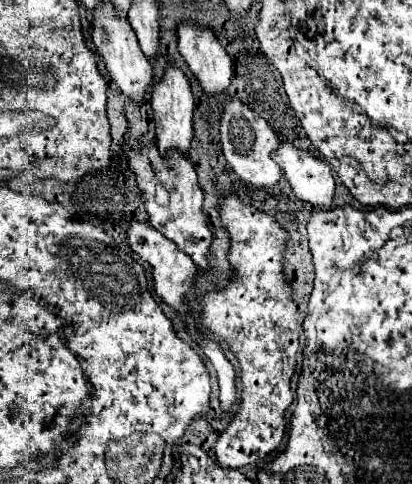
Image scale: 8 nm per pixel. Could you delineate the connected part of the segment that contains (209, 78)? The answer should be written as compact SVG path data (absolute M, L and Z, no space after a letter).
M179 25L179 53L185 59L185 65L189 69L189 73L193 75L193 79L197 81L199 89L207 95L227 95L229 85L231 85L231 77L233 77L233 69L231 69L231 59L225 53L223 45L217 41L217 37L213 35L213 31L209 29L199 29L195 25Z

